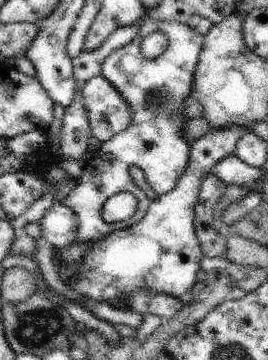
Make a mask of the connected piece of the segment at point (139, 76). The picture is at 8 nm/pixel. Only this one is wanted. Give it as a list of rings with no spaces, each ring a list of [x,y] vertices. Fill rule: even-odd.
[[[148,17],[140,25],[136,37],[128,45],[116,49],[116,51],[106,57],[102,65],[101,75],[107,81],[110,81],[111,85],[116,87],[116,91],[122,95],[122,99],[130,105],[130,117],[132,117],[132,121],[130,121],[130,125],[126,129],[118,133],[118,135],[114,135],[111,140],[102,142],[102,147],[98,151],[95,151],[92,158],[86,162],[84,173],[76,180],[76,188],[67,193],[65,199],[61,201],[63,205],[72,209],[73,213],[76,213],[78,230],[76,231],[74,243],[101,241],[114,231],[124,230],[132,225],[136,225],[136,223],[142,221],[146,216],[146,211],[148,212],[149,208],[148,205],[144,205],[144,191],[134,183],[130,176],[130,167],[142,169],[148,185],[159,197],[170,193],[178,185],[180,177],[184,175],[184,171],[188,167],[189,153],[192,145],[192,143],[184,139],[184,131],[182,131],[184,124],[180,122],[180,115],[184,113],[182,110],[186,109],[186,105],[192,100],[190,93],[192,93],[194,71],[196,71],[202,45],[204,45],[204,36],[194,31],[194,29],[190,29],[187,24],[177,23],[176,21],[154,21],[152,17]],[[154,31],[166,33],[168,47],[156,59],[148,59],[142,55],[140,43],[144,41],[146,35],[150,35]],[[119,192],[129,192],[136,197],[137,211],[127,221],[108,224],[102,219],[102,205],[110,197]]]

